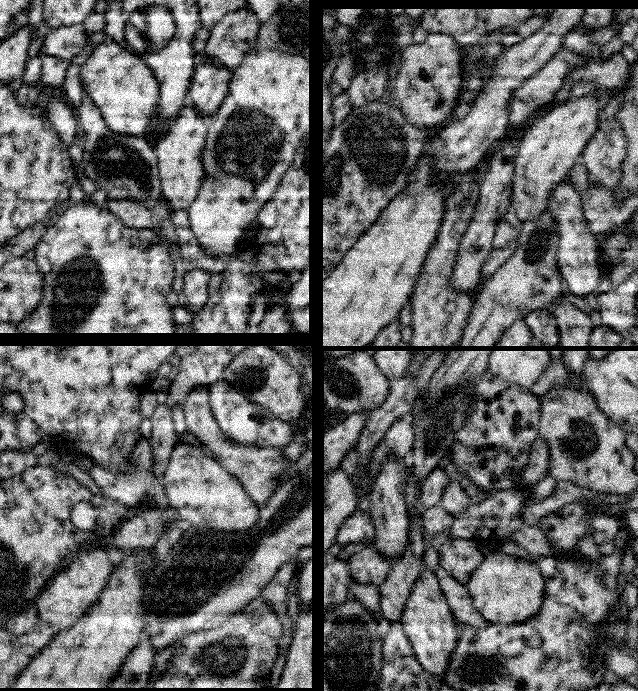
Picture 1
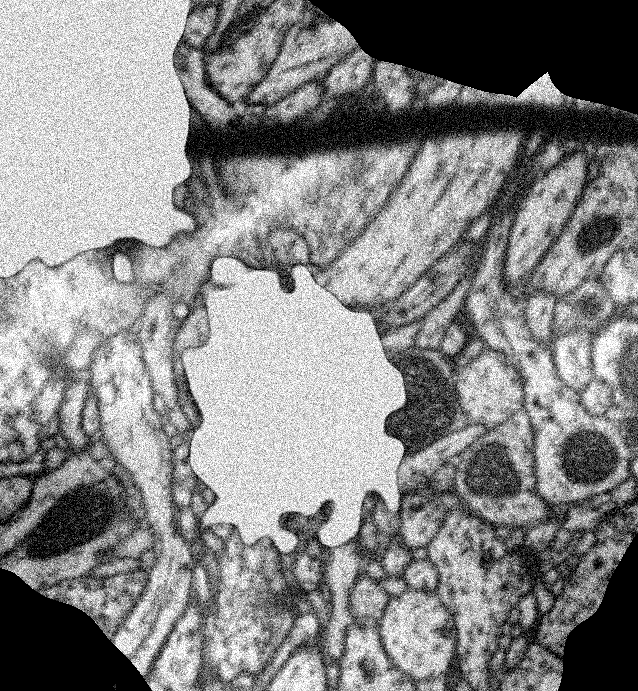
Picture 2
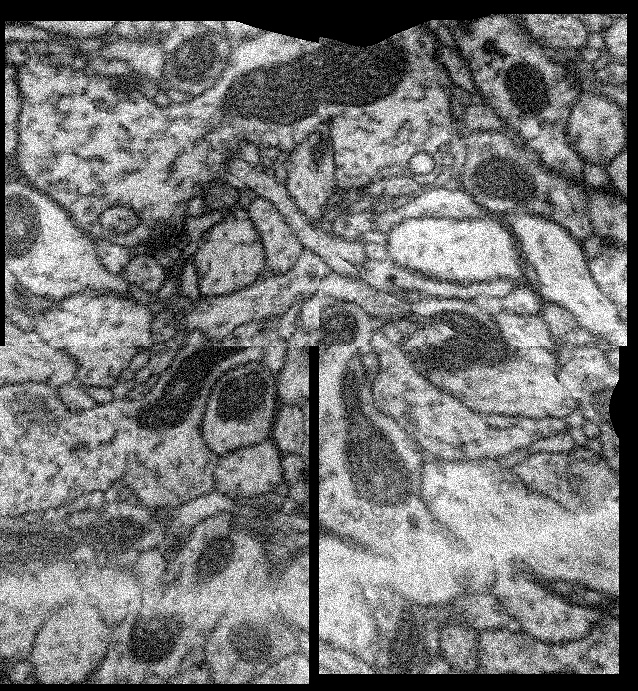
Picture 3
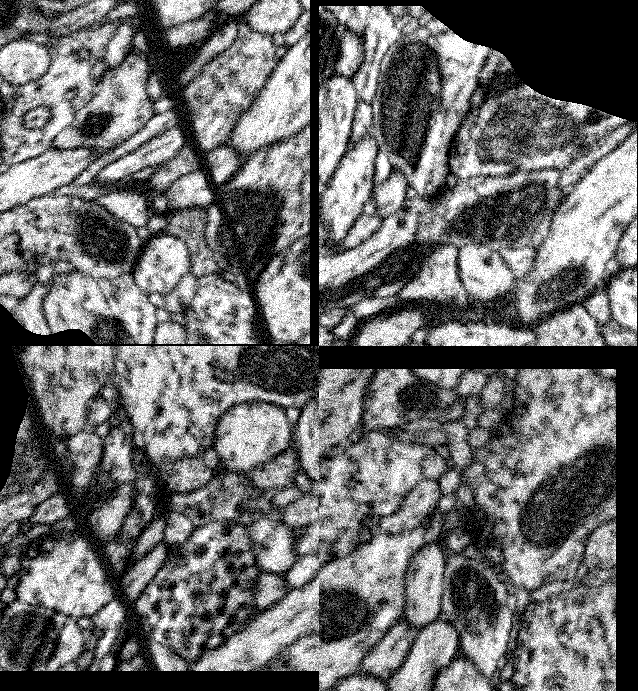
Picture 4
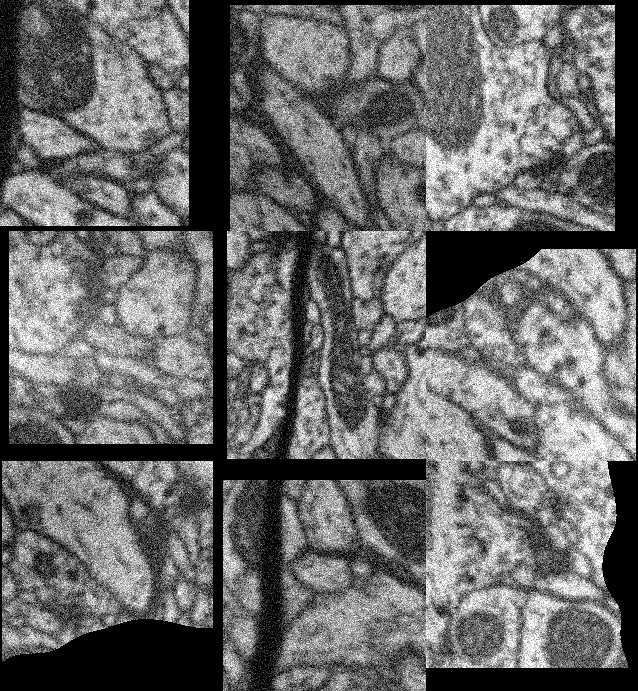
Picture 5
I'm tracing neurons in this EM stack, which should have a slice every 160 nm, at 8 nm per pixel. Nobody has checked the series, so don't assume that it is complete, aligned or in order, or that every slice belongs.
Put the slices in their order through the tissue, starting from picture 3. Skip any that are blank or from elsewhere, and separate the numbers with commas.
3, 5, 2, 1, 4

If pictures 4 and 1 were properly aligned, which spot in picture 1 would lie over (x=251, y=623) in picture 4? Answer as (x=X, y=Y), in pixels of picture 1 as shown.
(x=440, y=420)

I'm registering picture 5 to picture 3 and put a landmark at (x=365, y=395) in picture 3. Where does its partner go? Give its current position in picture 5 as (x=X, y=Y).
(x=332, y=675)

